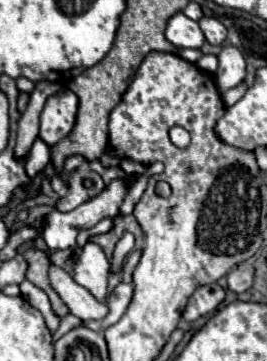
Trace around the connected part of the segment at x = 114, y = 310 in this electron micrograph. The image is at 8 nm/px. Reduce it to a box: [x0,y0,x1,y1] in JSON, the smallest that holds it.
[85,283,133,331]

